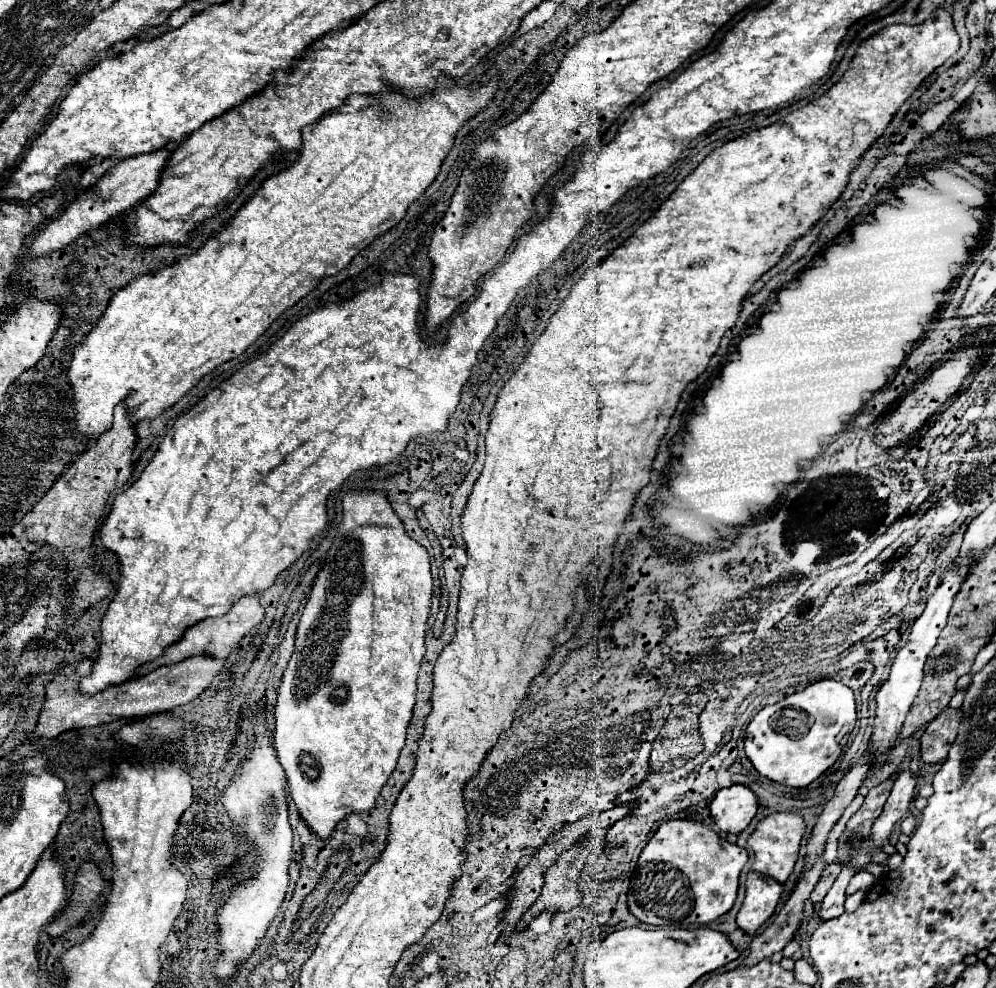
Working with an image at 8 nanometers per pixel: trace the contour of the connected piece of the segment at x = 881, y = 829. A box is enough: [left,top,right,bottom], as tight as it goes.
[873,768,917,848]

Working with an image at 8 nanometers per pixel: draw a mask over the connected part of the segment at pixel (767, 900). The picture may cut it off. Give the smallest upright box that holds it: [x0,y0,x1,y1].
[737,872,783,934]

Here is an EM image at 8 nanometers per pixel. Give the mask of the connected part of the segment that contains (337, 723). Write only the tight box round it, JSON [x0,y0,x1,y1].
[275,490,433,840]

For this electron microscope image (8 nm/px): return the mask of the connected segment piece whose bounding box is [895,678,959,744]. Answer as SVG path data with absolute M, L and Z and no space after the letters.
M923 678L921 690L919 690L917 698L913 700L913 706L905 718L905 724L903 724L895 744L909 738L923 724L931 722L937 716L937 712L943 712L943 708L949 706L949 700L955 694L957 680L959 678Z

